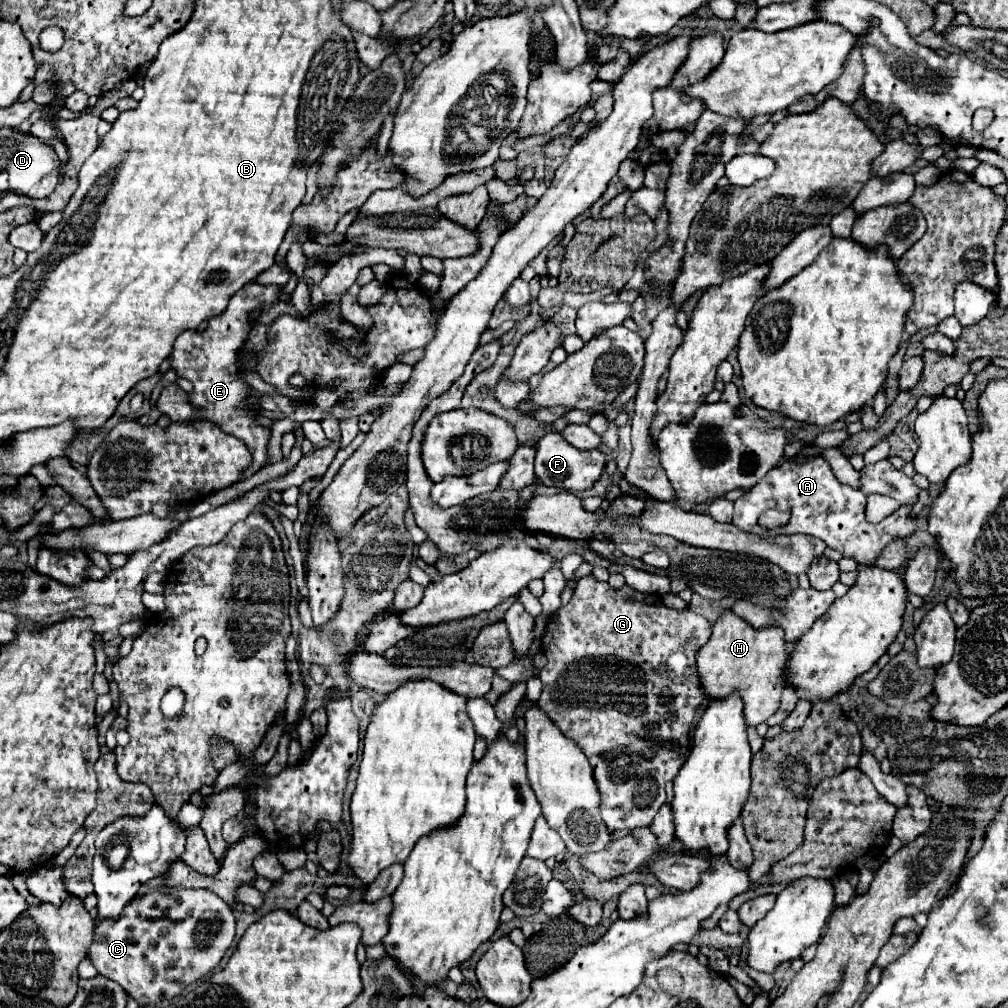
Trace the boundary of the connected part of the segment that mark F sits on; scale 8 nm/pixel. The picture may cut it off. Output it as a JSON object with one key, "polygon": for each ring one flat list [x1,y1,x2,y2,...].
{"polygon":[[552,430,536,442,536,478,544,486,556,486,562,490,586,490,592,488,604,470,604,454,600,450,578,450]]}

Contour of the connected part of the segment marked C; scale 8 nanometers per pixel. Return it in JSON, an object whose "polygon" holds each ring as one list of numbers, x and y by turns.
{"polygon":[[168,888,168,892,146,892,146,894,134,896,132,904,124,906,124,916,120,916,120,920,96,920,94,938,92,938,92,944,88,946,88,960,96,966,98,974,118,982,140,1006,154,1006,162,1000,172,1000,172,998,180,996,192,982,210,974,220,964,226,950,230,948,230,944,234,940,234,928,236,928,236,920,234,920,232,908,220,896,216,896,212,890,206,890,206,888]]}

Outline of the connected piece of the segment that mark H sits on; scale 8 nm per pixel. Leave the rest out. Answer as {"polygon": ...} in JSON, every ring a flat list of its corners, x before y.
{"polygon":[[726,610,712,628,710,640,700,648,696,656,702,688,708,698,724,698,732,690,740,690,744,700,746,724,758,726,766,722,780,706,780,694,786,686,784,668,788,664,788,650,784,630,780,626,754,628,748,620]]}

